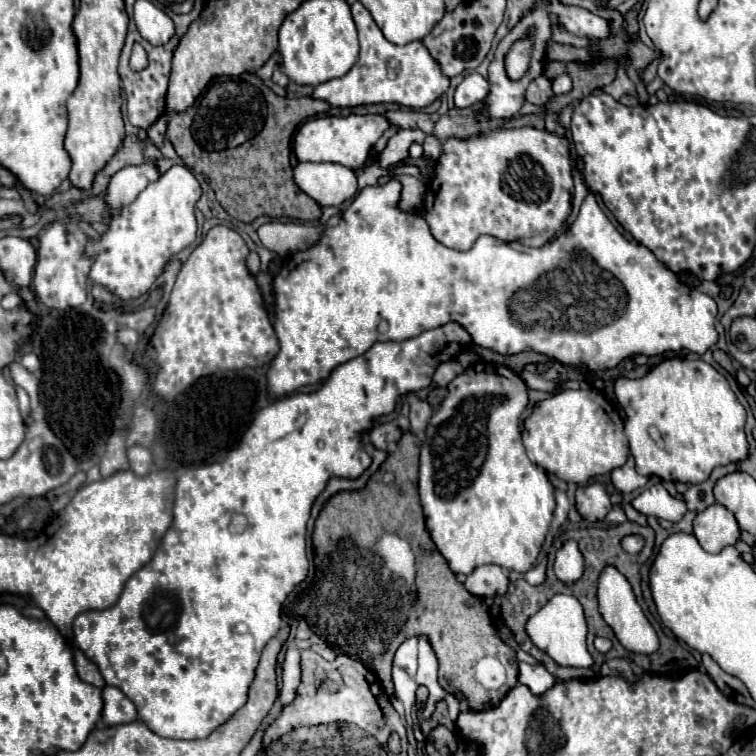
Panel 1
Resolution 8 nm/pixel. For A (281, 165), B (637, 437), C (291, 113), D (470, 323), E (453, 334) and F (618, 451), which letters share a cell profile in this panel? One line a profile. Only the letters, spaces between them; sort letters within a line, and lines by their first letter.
A C
B
D
E
F

